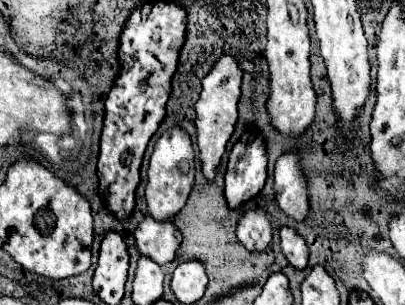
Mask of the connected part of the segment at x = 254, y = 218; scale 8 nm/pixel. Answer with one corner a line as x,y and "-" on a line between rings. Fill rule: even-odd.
260,209
246,211
238,223
236,235
248,251
264,251
272,241
272,227
266,213

